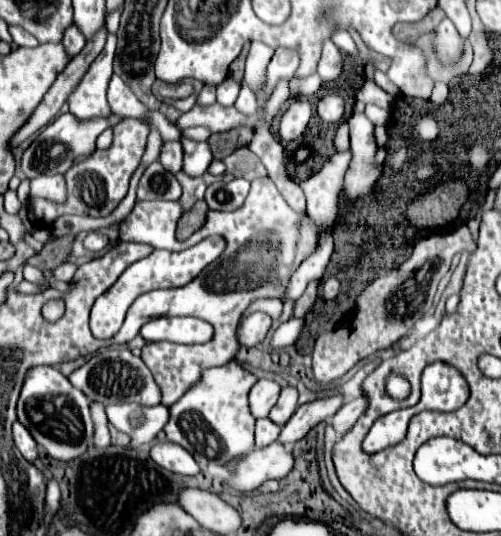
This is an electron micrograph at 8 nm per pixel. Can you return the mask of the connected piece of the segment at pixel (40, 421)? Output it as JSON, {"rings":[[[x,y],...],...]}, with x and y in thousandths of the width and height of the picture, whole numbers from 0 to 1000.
{"rings":[[[66,685],[50,700],[34,748],[34,782],[54,797],[74,830],[82,830],[98,853],[118,860],[154,856],[186,819],[186,785],[174,741],[110,685]]]}

